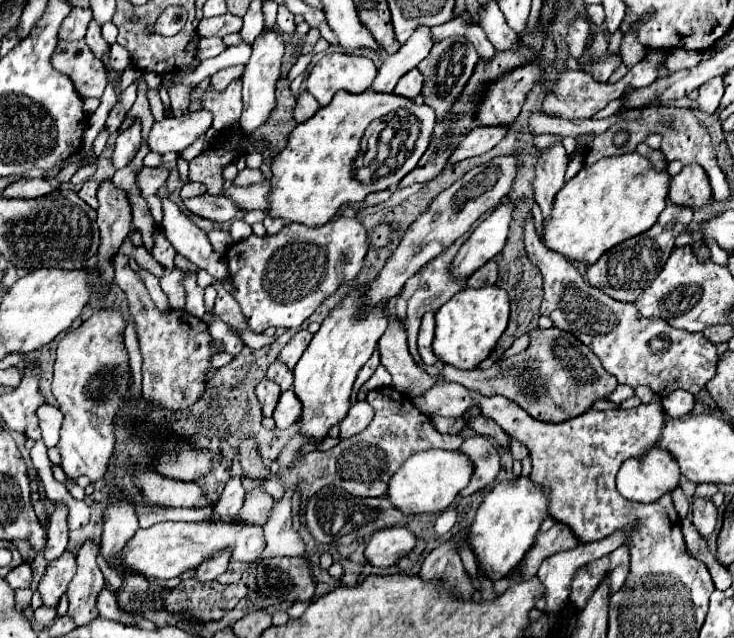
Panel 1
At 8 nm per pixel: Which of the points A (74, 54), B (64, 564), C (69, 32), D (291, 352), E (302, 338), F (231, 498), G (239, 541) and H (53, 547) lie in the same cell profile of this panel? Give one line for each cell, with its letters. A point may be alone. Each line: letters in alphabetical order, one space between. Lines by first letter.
A
B
C
D E
F
G
H

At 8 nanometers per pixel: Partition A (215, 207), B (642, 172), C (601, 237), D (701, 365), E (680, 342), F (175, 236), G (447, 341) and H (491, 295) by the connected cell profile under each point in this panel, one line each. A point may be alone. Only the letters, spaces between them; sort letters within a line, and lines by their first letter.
A
B C
D E
F
G H

